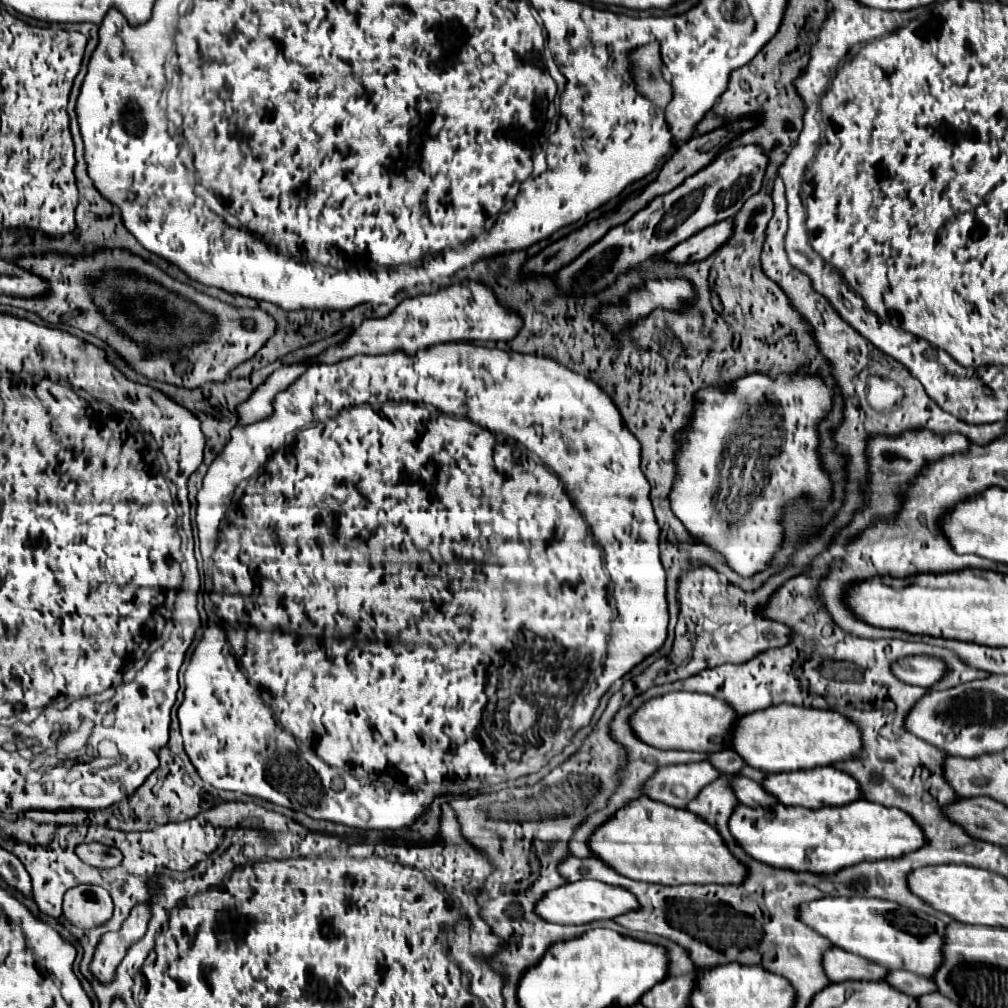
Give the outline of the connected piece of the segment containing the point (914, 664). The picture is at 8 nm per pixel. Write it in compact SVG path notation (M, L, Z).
M924 654L906 656L894 664L894 674L898 674L898 678L916 686L926 686L926 688L938 684L946 672L948 672L948 666L942 658L924 656Z

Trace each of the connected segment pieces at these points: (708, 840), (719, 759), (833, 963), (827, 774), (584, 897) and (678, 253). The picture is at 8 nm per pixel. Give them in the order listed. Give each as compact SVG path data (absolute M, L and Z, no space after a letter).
M650 798L632 800L602 824L588 842L594 856L602 858L622 876L678 886L678 884L742 884L748 868L734 858L724 838L704 818L690 810L674 808Z
M722 750L718 754L710 754L708 762L718 766L718 770L722 770L722 774L738 774L740 768L746 764L744 758L740 758L734 750Z
M834 948L824 954L824 970L832 982L848 982L848 980L884 980L888 970L868 958L850 954L842 948Z
M826 766L822 770L798 770L790 774L770 774L764 782L766 790L770 790L784 806L804 806L804 808L824 808L824 806L846 806L850 802L862 800L862 788L858 780L850 774Z
M580 880L580 882L568 882L566 886L548 892L538 902L536 910L542 918L554 924L590 924L594 920L612 920L630 910L638 910L638 906L640 904L636 896L620 886L610 886L598 880Z
M728 218L724 222L716 222L716 224L708 226L706 230L700 230L692 238L688 238L686 242L680 242L678 246L674 246L670 252L666 252L666 258L672 262L680 262L680 264L704 260L714 250L724 246L730 240L732 232L734 232L732 218Z

